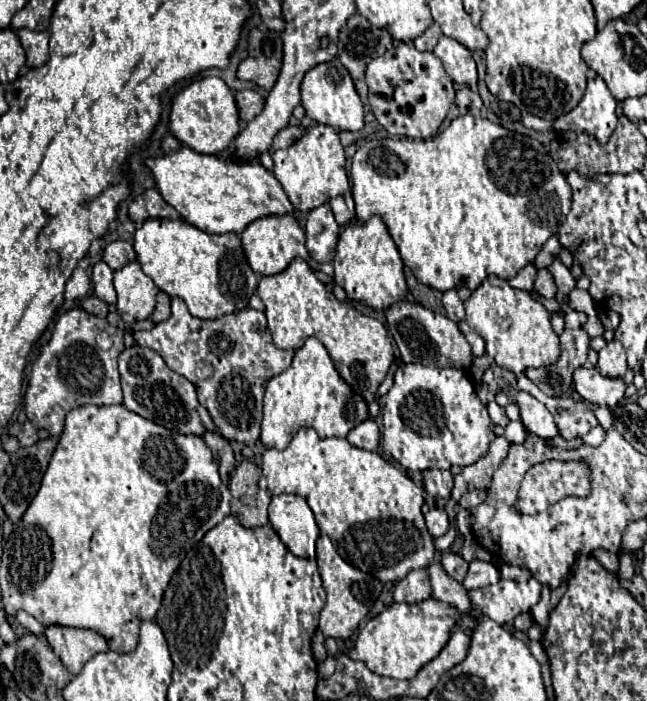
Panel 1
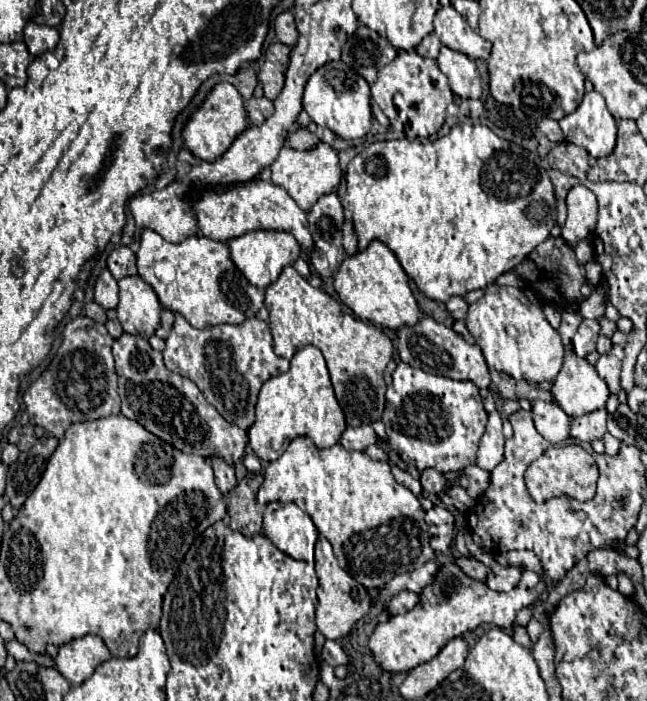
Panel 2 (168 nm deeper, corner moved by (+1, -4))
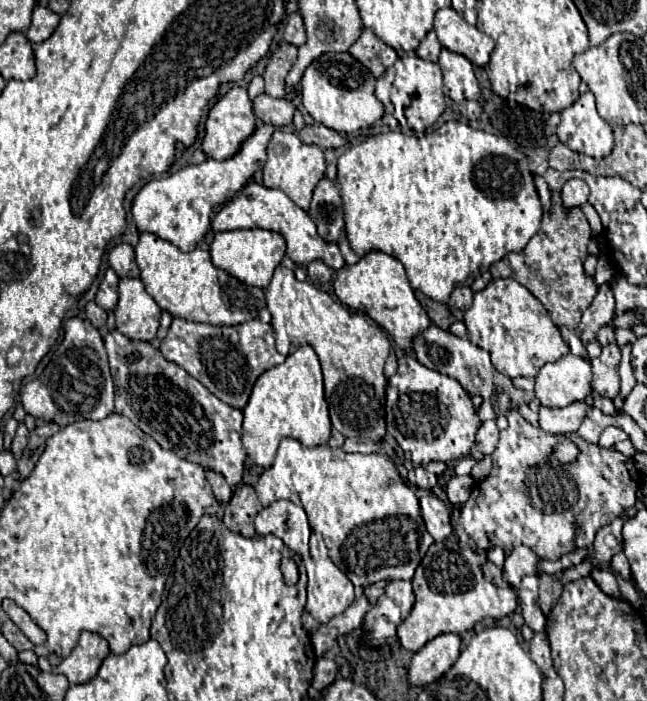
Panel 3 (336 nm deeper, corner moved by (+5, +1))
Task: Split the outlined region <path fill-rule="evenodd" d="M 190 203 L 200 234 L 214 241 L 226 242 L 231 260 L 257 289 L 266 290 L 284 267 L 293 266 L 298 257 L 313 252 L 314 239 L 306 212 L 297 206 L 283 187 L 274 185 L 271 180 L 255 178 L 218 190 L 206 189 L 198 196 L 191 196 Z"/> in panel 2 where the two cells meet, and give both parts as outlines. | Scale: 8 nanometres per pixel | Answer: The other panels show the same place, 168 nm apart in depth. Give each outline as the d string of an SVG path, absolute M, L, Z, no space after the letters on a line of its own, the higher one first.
M255 178L246 183L224 187L218 190L206 189L202 193L199 193L198 196L191 196L190 203L192 203L192 211L196 217L200 234L209 237L209 239L214 239L214 241L227 243L231 239L236 239L240 235L245 235L245 233L256 230L286 231L295 237L303 254L308 256L313 252L314 239L309 230L306 212L297 206L295 200L290 197L289 193L283 187L274 185L271 180L263 181L263 179Z
M256 230L240 235L236 239L227 242L230 249L231 260L236 265L247 281L257 287L266 290L271 283L276 281L284 267L293 266L298 257L303 256L299 243L291 233L275 230Z

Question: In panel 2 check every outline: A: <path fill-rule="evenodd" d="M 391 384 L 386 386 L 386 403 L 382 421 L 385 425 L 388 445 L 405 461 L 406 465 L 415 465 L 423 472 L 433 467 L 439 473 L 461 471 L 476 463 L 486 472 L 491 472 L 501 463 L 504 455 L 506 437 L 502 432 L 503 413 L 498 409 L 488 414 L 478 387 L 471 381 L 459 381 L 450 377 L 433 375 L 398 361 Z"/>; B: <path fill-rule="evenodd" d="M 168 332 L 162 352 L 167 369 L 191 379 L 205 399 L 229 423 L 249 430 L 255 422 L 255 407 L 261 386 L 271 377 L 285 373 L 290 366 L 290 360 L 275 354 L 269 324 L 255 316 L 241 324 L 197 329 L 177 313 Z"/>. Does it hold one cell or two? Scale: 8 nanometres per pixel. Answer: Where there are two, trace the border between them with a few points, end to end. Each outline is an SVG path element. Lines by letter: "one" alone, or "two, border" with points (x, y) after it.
A: two, border (488, 414), (484, 432), (477, 446), (476, 462)
B: one

